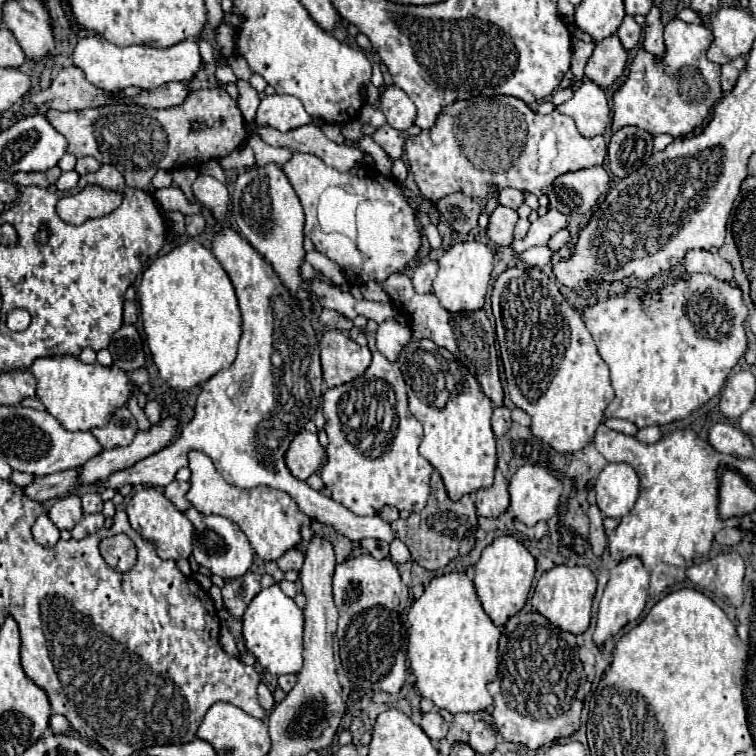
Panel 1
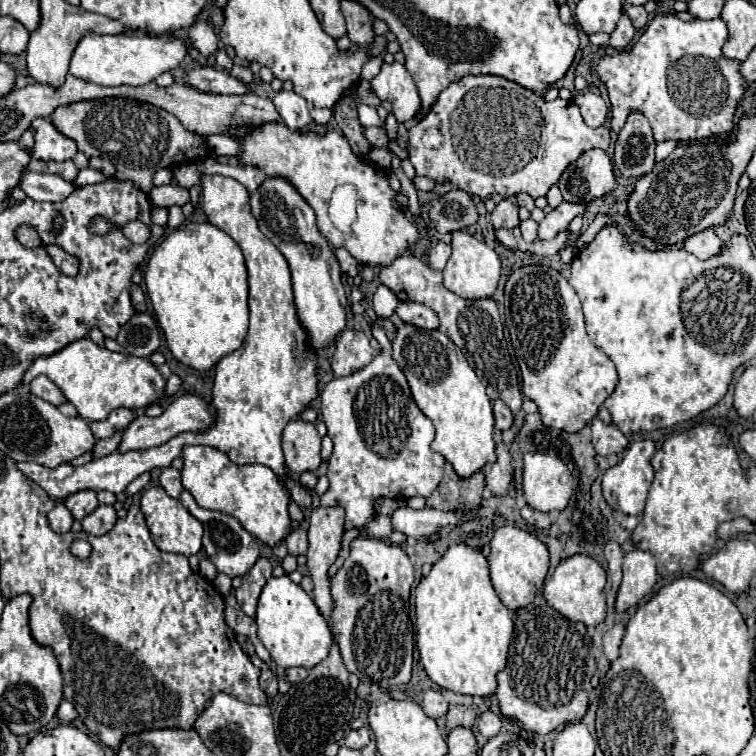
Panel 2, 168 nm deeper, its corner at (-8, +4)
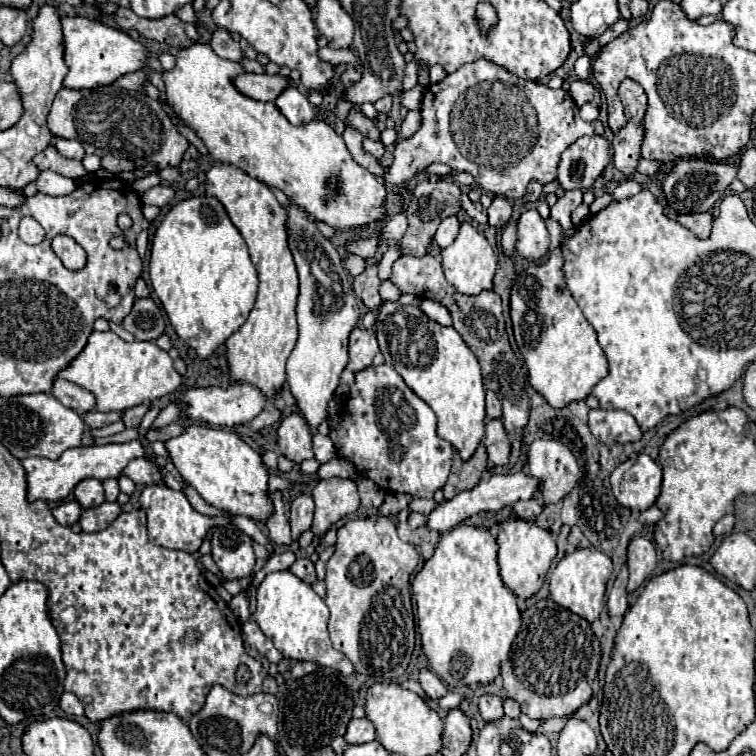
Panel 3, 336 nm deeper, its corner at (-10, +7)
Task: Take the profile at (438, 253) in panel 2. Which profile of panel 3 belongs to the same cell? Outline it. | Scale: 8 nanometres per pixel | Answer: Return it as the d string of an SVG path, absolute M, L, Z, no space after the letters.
M450 216L450 218L442 220L442 224L438 226L438 232L436 232L436 236L434 236L434 242L436 242L442 250L448 248L448 246L456 240L458 228L460 228L460 220L458 220L456 216Z

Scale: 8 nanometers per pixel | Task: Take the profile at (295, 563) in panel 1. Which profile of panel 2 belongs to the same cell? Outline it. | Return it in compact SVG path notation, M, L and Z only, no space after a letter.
M292 529L290 535L286 537L286 543L288 543L288 551L292 555L300 555L300 553L306 553L308 549L308 539L306 539L306 531L304 529Z

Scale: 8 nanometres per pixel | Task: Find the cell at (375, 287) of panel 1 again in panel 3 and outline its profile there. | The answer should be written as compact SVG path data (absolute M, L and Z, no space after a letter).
M350 256L346 260L346 270L352 274L352 276L358 276L366 270L366 260L362 256Z

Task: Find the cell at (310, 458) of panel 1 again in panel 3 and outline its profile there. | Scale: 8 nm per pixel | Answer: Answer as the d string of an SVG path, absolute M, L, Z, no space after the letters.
M290 414L284 416L278 428L278 446L280 452L300 464L302 460L308 460L314 456L312 452L312 428L308 426L308 422L300 416L300 414Z

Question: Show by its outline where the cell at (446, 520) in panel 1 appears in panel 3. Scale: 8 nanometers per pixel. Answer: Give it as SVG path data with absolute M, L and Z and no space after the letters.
M480 446L476 450L476 454L468 462L462 462L460 458L456 458L454 464L452 464L450 478L444 484L444 488L442 488L444 498L450 500L458 492L462 492L462 490L472 490L480 482L482 472L486 470L486 466L488 466L488 462L486 462L486 450L484 450L484 446Z

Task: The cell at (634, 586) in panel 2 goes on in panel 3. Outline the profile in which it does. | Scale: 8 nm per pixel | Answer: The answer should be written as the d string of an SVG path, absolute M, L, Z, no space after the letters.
M634 538L628 546L628 570L630 570L630 582L628 592L638 590L646 578L654 572L658 560L656 560L656 548L646 538Z

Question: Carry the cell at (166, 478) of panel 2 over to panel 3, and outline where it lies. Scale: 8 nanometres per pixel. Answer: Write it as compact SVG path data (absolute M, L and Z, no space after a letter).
M138 458L138 460L132 460L128 466L126 466L126 472L124 472L130 480L134 480L136 484L160 484L164 480L162 472L158 466L150 464L146 458Z

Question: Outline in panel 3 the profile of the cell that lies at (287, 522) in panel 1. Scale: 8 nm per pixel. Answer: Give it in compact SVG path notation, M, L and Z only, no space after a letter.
M190 424L182 436L170 438L166 448L184 482L196 488L210 506L242 514L254 522L266 522L274 514L274 502L268 492L270 476L264 460L232 430Z

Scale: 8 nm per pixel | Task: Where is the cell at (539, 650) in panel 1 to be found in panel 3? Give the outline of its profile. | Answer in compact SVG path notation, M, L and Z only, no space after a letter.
M544 598L522 612L522 626L512 644L510 658L500 666L502 688L508 698L516 700L522 712L534 720L572 716L592 696L586 670L594 656L594 632L590 624Z

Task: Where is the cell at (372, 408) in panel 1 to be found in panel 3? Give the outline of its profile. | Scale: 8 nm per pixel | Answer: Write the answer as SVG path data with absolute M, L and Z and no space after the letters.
M382 364L378 368L370 366L356 374L356 382L350 386L344 410L338 418L338 426L330 428L330 438L340 458L350 460L362 476L370 478L386 492L406 493L416 498L432 498L434 492L446 484L446 478L450 474L452 446L450 442L438 438L436 414L424 400L420 400L406 386L402 376L388 364Z

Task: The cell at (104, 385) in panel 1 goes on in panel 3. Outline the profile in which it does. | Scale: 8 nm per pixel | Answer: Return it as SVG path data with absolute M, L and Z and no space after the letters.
M110 330L92 332L84 350L60 370L60 378L92 392L98 412L124 412L138 404L172 394L182 382L168 352L160 350L154 342L124 342Z

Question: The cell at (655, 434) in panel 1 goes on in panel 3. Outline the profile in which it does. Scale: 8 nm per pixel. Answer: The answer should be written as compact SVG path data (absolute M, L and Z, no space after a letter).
M640 452L636 458L626 460L610 474L610 486L614 498L636 512L650 508L658 494L662 482L662 468L646 454Z

